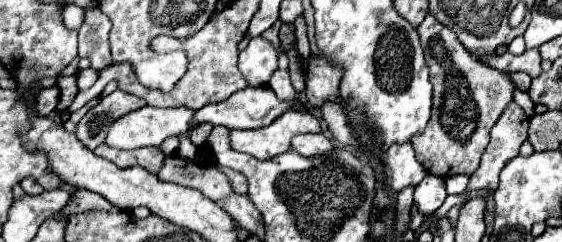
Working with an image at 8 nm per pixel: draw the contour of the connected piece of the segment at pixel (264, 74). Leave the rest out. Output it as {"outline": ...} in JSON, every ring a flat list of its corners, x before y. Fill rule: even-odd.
{"outline":[[261,36,251,38,249,46,239,54,239,70,250,87,265,86,279,68,279,52]]}

